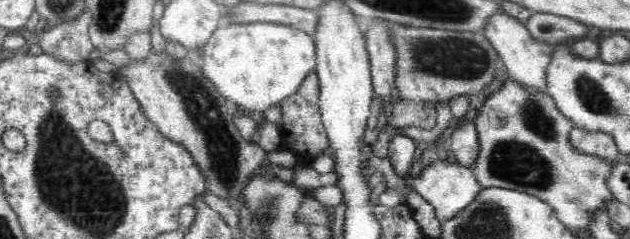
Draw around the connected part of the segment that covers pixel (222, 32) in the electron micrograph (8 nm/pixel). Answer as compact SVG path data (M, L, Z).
M280 22L221 23L204 45L202 53L204 56L199 60L200 68L204 76L216 86L220 96L256 117L296 93L300 84L311 72L315 72L316 67L315 38L296 26Z

